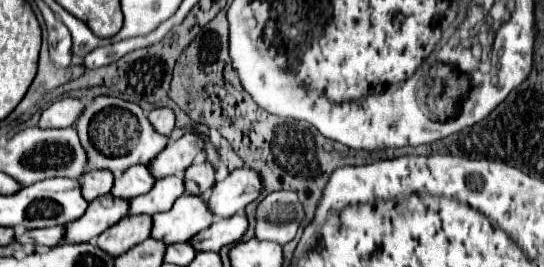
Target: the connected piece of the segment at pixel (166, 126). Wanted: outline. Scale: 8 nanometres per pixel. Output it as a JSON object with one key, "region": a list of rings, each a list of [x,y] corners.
{"region":[[[166,107],[150,111],[150,113],[148,113],[148,121],[152,123],[152,127],[154,127],[160,135],[166,135],[166,137],[168,137],[168,135],[172,133],[172,129],[174,129],[174,113],[172,113],[172,109],[166,109]]]}

